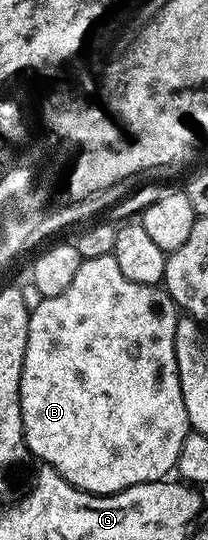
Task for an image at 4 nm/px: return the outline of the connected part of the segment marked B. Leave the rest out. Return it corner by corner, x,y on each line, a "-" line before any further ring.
109,254
95,259
83,259
80,269
76,269
76,277
72,277
72,282
68,284
68,289
64,289
64,293
56,293
56,297
42,297
37,301
39,303
33,304
28,321
28,345
24,349
24,365
18,390
27,452
42,459
38,461
45,466
56,468
73,487
93,495
115,495
117,491
123,491
132,485
165,480
169,476
166,474
177,468
180,449
192,431
184,397
181,395
174,348
174,334
180,312
170,296
161,286
149,287
143,283
128,281
128,277
120,273
120,265
116,265
113,254

